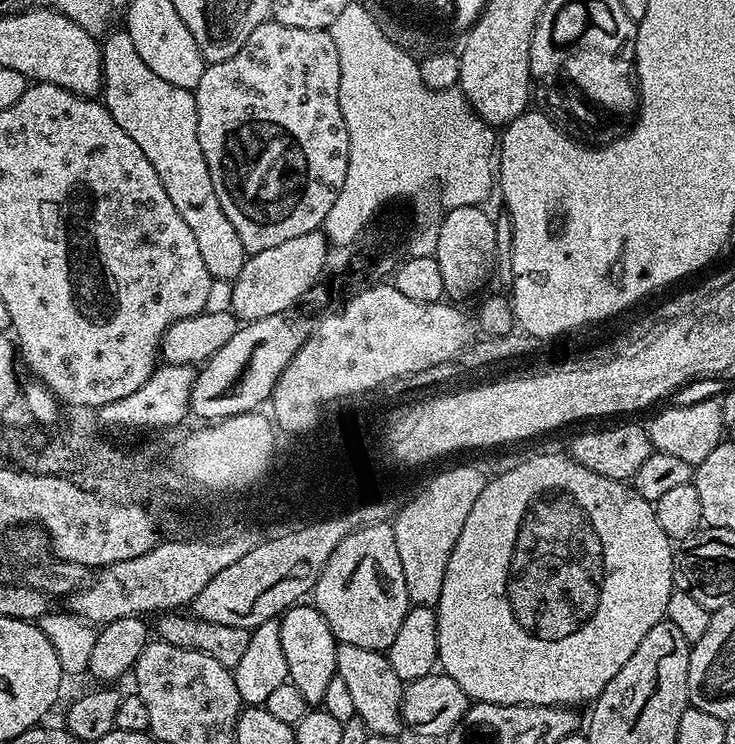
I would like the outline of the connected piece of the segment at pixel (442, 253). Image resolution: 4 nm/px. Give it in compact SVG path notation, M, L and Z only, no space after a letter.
M454 207L447 209L436 228L436 261L441 267L445 295L454 300L474 293L486 280L496 256L498 234L484 208Z

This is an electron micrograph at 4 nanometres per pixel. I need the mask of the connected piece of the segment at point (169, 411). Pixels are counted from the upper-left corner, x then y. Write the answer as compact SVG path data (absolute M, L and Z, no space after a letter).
M164 364L163 366L157 367L156 371L152 373L152 376L147 380L147 382L140 386L138 390L134 390L134 394L126 394L126 398L118 398L118 402L110 402L106 406L99 408L98 416L100 416L101 422L108 428L170 428L166 430L172 430L172 427L174 427L184 415L186 417L189 415L190 409L188 403L190 402L192 387L196 381L196 374L197 369L191 364Z

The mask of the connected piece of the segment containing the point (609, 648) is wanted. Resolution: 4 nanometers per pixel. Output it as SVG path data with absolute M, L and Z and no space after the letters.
M540 452L537 456L532 456L529 460L524 460L521 464L516 464L513 468L506 469L501 476L496 476L493 480L491 477L485 483L482 494L478 494L478 502L474 502L474 506L470 506L470 514L466 514L466 526L462 526L462 534L458 534L458 542L454 542L454 550L450 554L450 562L446 562L446 578L442 578L440 601L434 605L436 609L436 637L438 638L436 655L439 667L445 676L454 678L454 682L458 682L458 686L462 686L462 690L467 696L473 701L482 704L559 704L561 706L580 706L583 700L588 700L587 702L595 701L596 697L600 695L600 691L606 686L606 682L610 682L610 678L614 678L614 674L618 674L618 670L622 670L622 666L626 666L630 654L634 654L634 650L638 650L638 642L642 642L642 638L646 638L646 634L656 623L665 619L668 603L670 602L670 594L674 590L672 583L673 551L673 541L669 540L666 530L662 530L662 526L658 526L658 518L656 517L653 501L642 498L642 494L638 494L631 483L615 480L614 478L606 478L602 474L582 466L571 454L564 453L563 456L560 452Z

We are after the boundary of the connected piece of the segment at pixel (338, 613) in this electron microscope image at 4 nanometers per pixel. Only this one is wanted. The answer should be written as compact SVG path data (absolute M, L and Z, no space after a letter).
M366 524L342 538L320 571L315 596L314 607L326 618L339 643L362 646L375 652L387 650L410 607L406 578L402 574L402 558L398 558L398 542L392 524Z

